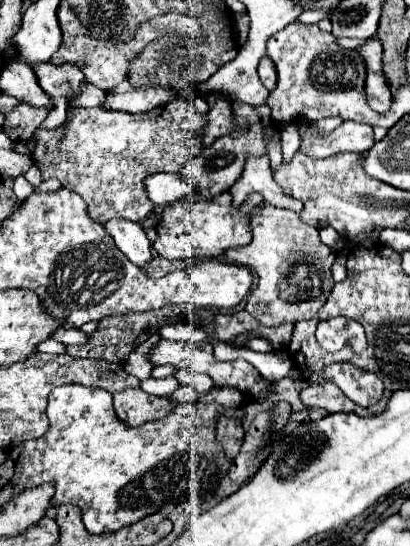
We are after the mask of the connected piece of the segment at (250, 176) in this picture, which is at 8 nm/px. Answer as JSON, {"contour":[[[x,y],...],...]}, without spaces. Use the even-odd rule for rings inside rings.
{"contour":[[[249,158],[243,170],[243,176],[237,184],[231,188],[233,206],[241,206],[251,192],[259,192],[263,200],[275,208],[285,208],[293,212],[301,212],[303,204],[295,198],[287,198],[281,190],[281,186],[273,180],[273,174],[269,170],[269,158]]]}

